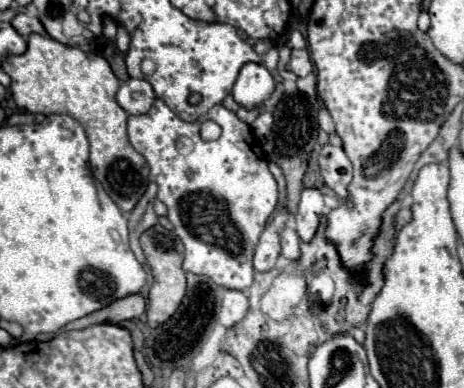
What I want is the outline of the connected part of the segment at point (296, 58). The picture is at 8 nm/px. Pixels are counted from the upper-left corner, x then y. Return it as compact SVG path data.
M293 49L291 53L291 61L289 61L289 69L297 75L297 77L305 77L313 71L313 63L311 57L305 49Z

